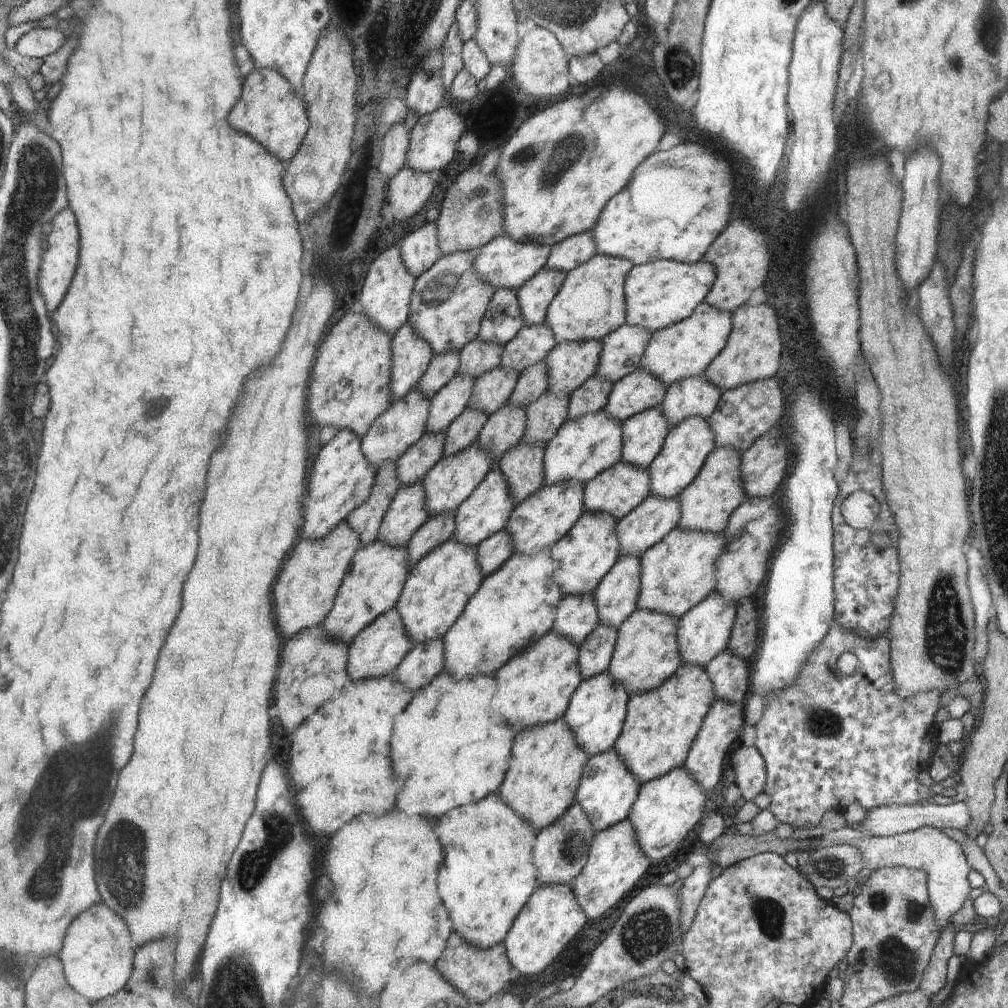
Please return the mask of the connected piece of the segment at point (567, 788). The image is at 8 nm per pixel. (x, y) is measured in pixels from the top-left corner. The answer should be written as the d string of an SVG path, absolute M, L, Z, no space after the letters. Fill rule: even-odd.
M564 717L526 727L518 734L514 768L509 768L510 776L505 775L506 782L499 787L498 794L500 798L506 796L502 800L538 830L549 827L574 804L589 758L590 754L579 745Z

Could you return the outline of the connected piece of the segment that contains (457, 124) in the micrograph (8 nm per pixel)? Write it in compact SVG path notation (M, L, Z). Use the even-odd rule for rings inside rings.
M444 104L436 111L420 115L409 131L410 144L406 165L417 171L434 174L434 170L442 170L454 158L454 142L462 138L460 134L464 132L464 120L458 112Z

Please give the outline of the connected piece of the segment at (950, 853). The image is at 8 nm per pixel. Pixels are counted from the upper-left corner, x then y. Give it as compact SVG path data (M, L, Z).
M843 826L835 831L826 830L821 837L811 839L813 840L811 849L806 850L809 854L832 845L849 844L861 850L863 868L875 870L885 866L902 865L906 868L926 871L929 901L934 907L935 919L942 928L950 923L950 916L960 910L964 901L969 898L971 886L968 875L971 868L968 867L963 847L939 828L923 826L895 836L877 837L864 830Z

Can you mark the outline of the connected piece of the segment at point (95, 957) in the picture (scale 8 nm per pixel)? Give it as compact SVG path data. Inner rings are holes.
M102 901L100 904L95 904L90 910L82 913L73 922L59 957L64 963L65 975L69 983L95 1004L99 1000L117 995L118 992L130 984L136 970L137 947L127 920L109 904Z

